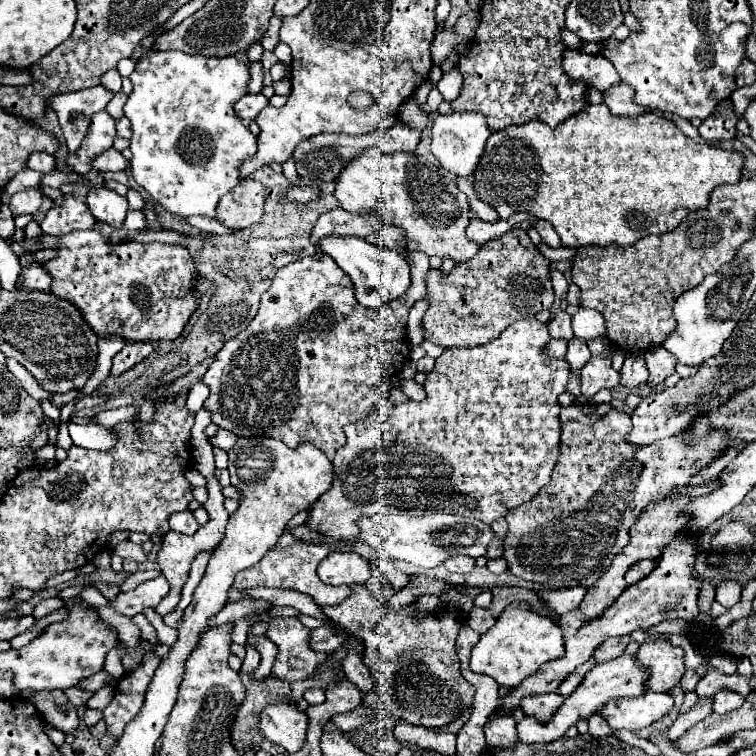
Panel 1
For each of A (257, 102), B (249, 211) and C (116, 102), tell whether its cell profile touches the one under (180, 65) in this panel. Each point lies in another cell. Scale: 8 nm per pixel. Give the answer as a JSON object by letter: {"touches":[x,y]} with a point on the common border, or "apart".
{"A":{"touches":[235,112]},"B":{"touches":[225,194]},"C":{"touches":[123,106]}}

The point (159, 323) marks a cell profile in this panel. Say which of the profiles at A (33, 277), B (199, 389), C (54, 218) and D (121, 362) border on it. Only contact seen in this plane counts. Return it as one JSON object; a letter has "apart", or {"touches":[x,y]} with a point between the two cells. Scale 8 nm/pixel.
{"A":{"touches":[48,275]},"B":"apart","C":{"touches":[76,230]},"D":{"touches":[139,341]}}

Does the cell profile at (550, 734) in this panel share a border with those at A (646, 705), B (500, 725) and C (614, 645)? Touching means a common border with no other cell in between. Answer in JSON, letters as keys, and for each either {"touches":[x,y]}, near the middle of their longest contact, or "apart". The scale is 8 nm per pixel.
{"A":{"touches":[619,698]},"B":{"touches":[517,732]},"C":{"touches":[611,659]}}

